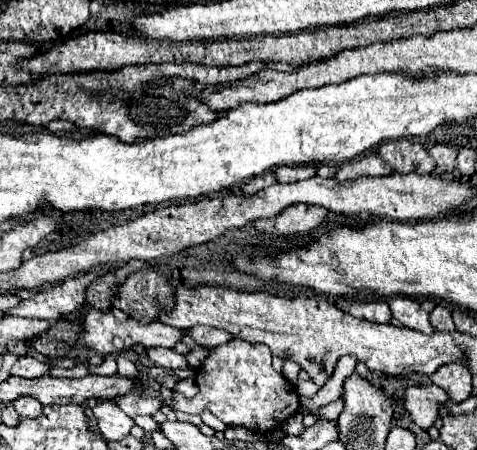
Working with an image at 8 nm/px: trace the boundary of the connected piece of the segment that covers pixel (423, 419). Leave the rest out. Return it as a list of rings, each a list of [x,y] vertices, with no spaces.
[[[435,384],[419,388],[413,386],[405,390],[405,410],[423,430],[429,430],[435,424],[439,416],[439,404],[445,404],[445,400],[449,400],[447,392]]]

